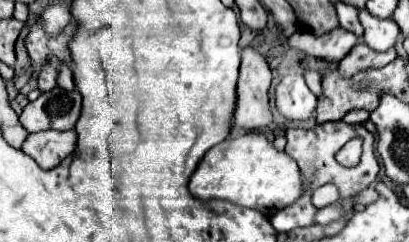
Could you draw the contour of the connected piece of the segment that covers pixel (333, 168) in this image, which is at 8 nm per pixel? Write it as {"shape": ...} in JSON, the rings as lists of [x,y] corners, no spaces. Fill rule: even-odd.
{"shape":[[[335,121],[335,123],[317,125],[313,129],[295,127],[295,129],[287,129],[285,137],[287,137],[285,153],[297,161],[301,177],[303,177],[303,185],[309,189],[317,189],[321,185],[331,183],[339,189],[339,201],[343,201],[343,199],[355,199],[363,189],[367,189],[377,179],[379,161],[373,149],[375,139],[363,125],[349,125],[345,121]],[[351,137],[363,137],[363,155],[361,155],[359,165],[343,167],[341,163],[337,163],[335,155],[345,145],[345,141],[349,141]]]}

